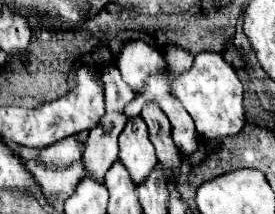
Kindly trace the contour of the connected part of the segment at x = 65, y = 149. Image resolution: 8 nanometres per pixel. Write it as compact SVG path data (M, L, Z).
M68 137L64 141L58 141L50 147L44 147L38 151L38 159L44 163L44 165L56 165L56 167L68 167L76 161L82 159L82 145L74 139L74 137Z

